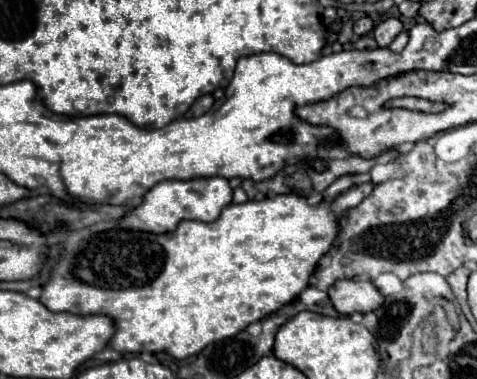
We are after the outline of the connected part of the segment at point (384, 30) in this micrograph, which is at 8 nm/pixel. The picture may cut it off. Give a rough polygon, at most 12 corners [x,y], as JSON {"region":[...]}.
{"region":[[384,18],[374,28],[378,46],[388,46],[402,32],[398,18]]}

